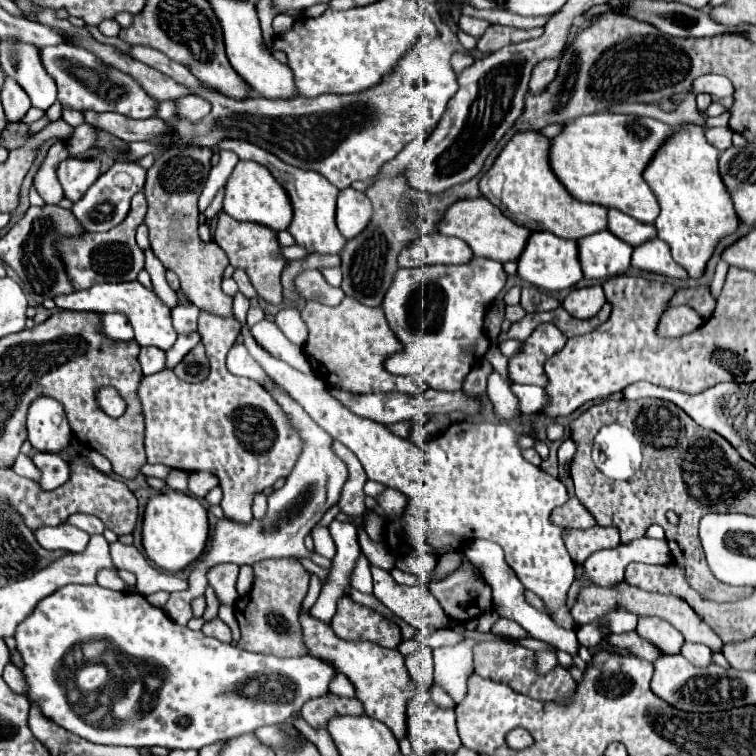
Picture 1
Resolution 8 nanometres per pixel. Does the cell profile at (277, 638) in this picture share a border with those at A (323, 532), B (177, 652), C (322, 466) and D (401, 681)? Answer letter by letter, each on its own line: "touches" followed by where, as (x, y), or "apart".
A: apart
B: touches (268, 653)
C: touches (276, 558)
D: touches (301, 633)

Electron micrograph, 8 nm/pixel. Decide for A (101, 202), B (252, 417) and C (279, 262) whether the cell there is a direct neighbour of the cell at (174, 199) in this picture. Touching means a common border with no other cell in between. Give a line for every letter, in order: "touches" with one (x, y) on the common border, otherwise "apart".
A: touches (145, 180)
B: touches (215, 314)
C: touches (223, 251)

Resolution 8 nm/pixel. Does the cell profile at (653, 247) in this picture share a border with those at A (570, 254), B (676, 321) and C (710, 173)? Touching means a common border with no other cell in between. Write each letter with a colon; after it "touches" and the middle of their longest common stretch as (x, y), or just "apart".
A: apart
B: apart
C: touches (671, 255)

